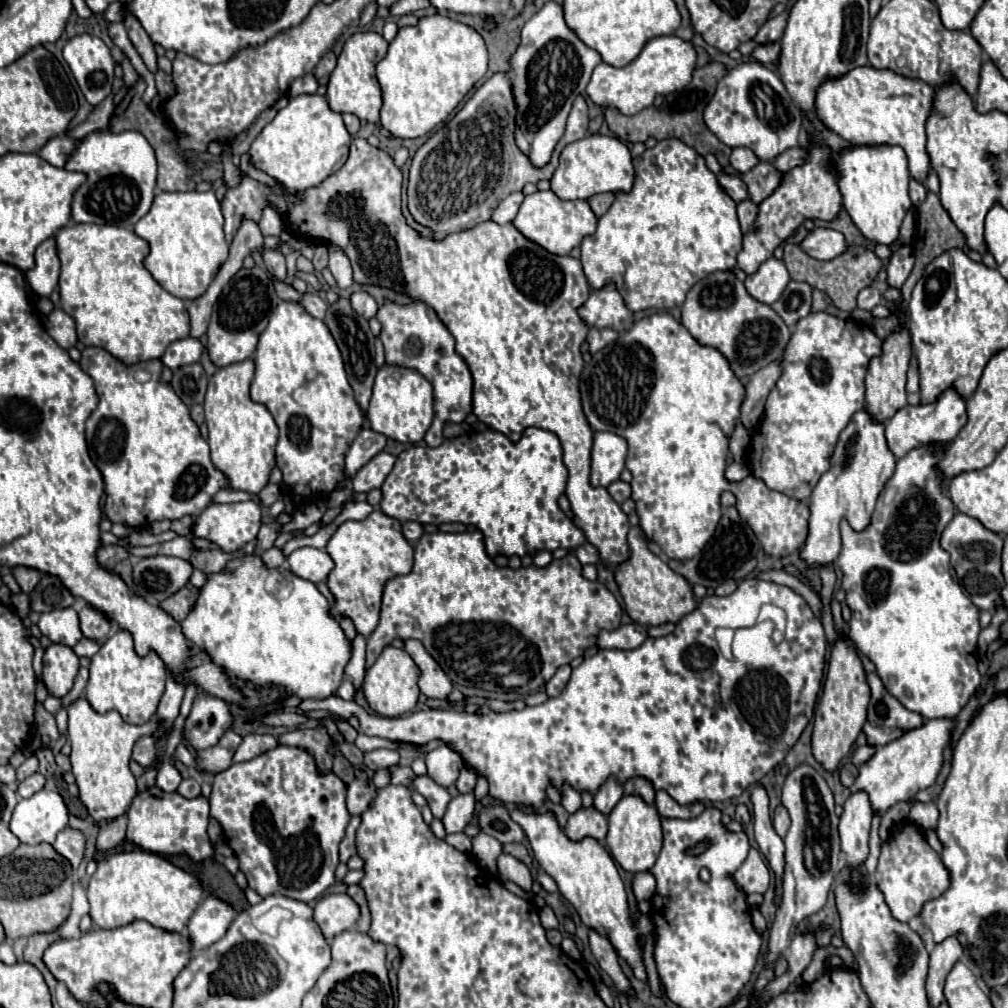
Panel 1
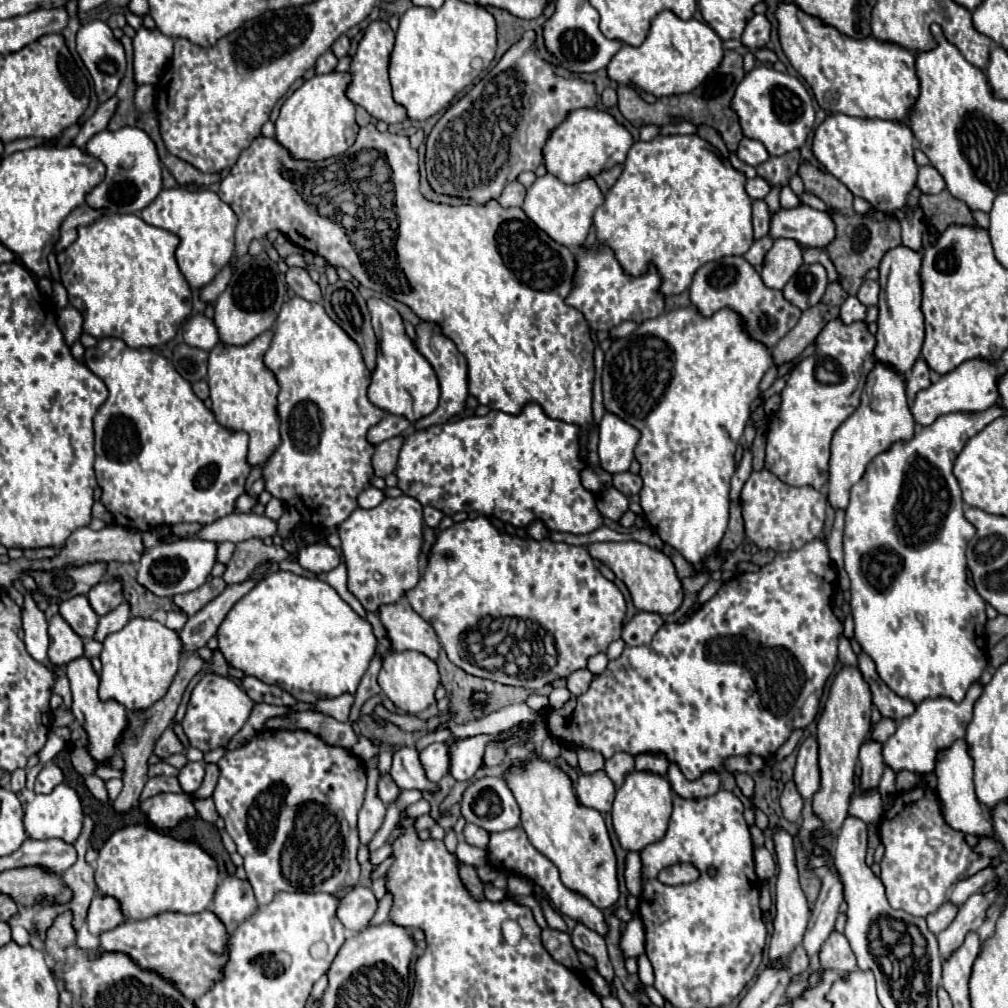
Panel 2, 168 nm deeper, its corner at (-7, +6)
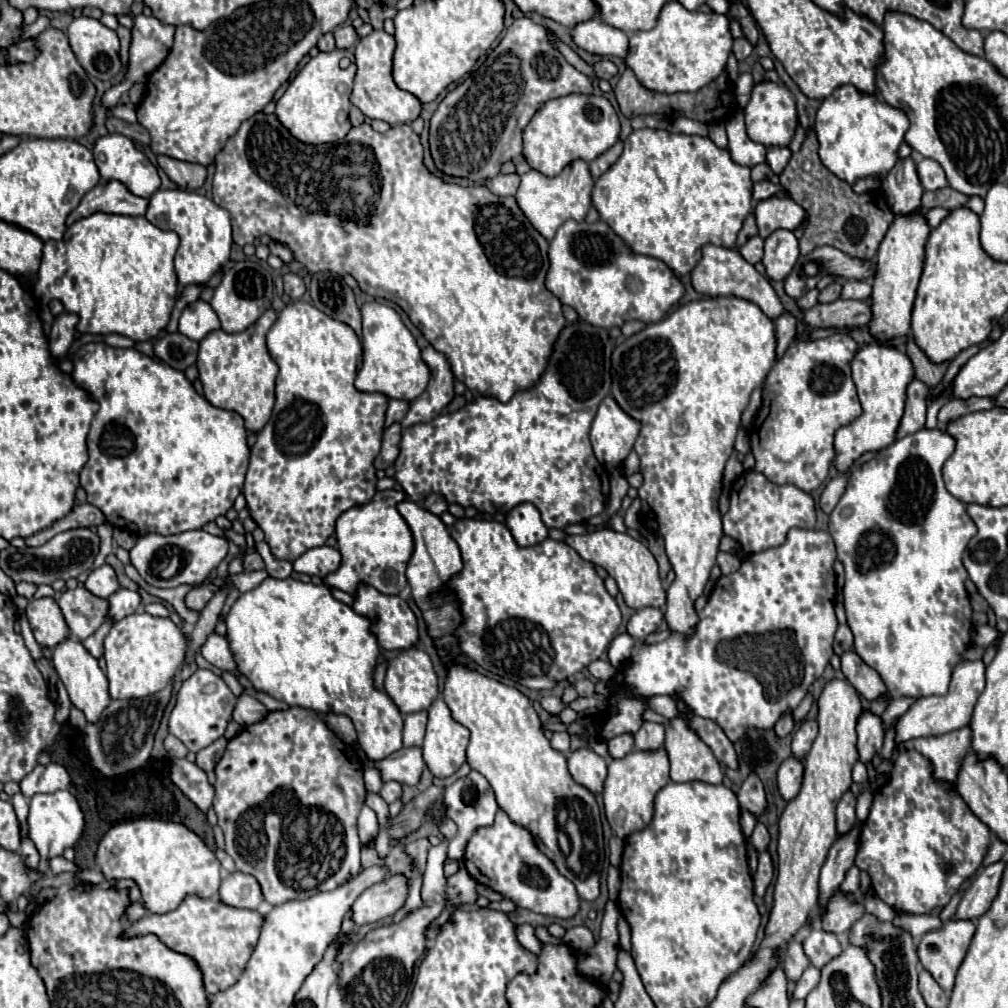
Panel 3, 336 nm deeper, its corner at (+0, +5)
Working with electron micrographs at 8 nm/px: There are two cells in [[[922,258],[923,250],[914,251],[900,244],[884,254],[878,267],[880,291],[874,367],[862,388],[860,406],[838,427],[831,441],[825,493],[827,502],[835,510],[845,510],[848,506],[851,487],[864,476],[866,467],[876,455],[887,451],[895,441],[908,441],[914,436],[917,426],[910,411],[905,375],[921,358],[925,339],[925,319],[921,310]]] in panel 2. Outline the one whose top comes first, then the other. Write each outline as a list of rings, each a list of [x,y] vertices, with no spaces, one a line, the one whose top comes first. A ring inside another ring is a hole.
[[[906,245],[889,249],[878,267],[880,284],[877,303],[878,318],[875,332],[874,358],[893,365],[900,375],[907,375],[916,360],[921,358],[925,339],[925,319],[921,310],[923,284],[921,280],[923,250],[914,251]]]
[[[875,360],[861,391],[860,406],[838,427],[831,441],[829,478],[825,489],[831,507],[845,510],[851,487],[864,476],[870,461],[887,451],[895,441],[910,440],[916,427],[910,411],[905,376],[900,375],[893,365]]]

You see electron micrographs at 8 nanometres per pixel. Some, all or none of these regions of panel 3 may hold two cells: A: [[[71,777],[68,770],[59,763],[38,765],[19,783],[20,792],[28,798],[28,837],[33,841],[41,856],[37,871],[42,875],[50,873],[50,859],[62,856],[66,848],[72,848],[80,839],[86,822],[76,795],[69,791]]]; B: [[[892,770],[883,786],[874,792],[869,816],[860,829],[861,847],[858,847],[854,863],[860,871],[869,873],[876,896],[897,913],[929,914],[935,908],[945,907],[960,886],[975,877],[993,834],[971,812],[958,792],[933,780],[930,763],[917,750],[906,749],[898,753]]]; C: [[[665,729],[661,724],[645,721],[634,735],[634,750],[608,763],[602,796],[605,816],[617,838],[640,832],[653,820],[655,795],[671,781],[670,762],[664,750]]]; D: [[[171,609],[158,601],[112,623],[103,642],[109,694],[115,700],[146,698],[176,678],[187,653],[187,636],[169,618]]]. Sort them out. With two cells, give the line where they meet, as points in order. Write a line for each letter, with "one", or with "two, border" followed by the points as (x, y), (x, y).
A: two, border (68, 789), (61, 788), (52, 792), (35, 793), (28, 799)
B: one
C: two, border (663, 747), (650, 751), (634, 750)
D: two, border (141, 609), (152, 615), (168, 617)

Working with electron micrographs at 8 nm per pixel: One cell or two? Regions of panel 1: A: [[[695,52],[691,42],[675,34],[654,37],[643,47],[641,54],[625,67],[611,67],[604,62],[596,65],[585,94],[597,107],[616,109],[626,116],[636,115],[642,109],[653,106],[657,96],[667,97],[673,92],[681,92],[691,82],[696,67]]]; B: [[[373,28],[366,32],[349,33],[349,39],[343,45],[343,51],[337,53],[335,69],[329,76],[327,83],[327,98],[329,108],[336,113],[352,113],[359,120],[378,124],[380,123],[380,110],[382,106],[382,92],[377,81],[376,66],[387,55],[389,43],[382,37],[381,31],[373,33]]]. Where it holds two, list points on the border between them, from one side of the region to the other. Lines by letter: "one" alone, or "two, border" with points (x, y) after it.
A: one
B: one

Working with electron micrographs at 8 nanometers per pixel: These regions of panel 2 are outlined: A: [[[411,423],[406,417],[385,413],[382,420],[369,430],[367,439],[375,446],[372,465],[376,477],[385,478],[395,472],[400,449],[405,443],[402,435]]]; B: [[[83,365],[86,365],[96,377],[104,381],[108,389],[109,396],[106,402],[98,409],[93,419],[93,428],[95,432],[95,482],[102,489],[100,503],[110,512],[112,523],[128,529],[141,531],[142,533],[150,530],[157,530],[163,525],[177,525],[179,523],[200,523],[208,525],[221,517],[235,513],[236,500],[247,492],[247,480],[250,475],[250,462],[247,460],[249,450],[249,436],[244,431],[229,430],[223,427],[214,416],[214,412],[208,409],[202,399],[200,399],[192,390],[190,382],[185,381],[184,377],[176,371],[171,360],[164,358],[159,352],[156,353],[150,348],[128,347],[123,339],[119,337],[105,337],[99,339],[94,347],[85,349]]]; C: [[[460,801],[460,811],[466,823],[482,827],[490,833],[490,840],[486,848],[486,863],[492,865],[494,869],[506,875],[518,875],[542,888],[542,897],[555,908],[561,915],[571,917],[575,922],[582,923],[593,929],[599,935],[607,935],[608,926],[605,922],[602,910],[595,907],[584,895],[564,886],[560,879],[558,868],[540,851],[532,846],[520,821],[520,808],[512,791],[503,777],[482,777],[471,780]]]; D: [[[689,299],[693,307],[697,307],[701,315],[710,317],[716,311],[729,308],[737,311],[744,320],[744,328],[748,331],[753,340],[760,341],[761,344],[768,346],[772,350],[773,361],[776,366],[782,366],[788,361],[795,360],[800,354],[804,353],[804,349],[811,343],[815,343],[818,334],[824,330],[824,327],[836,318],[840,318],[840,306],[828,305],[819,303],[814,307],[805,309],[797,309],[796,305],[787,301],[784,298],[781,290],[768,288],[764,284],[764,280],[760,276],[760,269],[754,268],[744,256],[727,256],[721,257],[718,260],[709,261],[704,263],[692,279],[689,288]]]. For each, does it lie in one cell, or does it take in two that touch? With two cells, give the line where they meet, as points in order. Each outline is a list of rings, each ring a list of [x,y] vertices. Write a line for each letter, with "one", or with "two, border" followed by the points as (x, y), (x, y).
A: two, border (401, 435), (397, 434), (374, 445)
B: one
C: two, border (520, 824), (514, 828), (490, 833)
D: two, border (803, 311), (794, 326), (771, 348)

